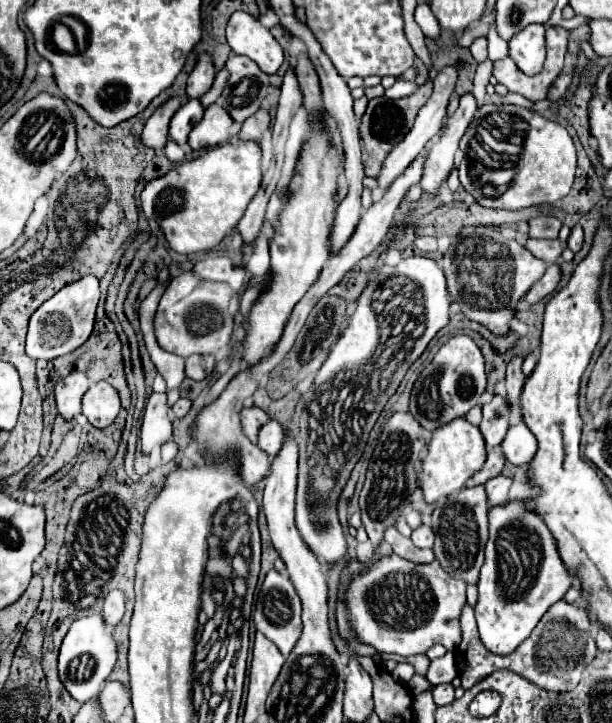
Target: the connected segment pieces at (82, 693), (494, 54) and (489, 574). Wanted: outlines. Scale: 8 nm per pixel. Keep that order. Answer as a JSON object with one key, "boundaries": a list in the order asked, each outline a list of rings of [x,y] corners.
{"boundaries":[[[[97,614],[97,616],[79,618],[73,622],[59,650],[57,670],[59,670],[59,678],[63,686],[67,688],[67,692],[77,702],[85,702],[85,700],[93,700],[99,694],[101,684],[107,680],[107,676],[111,674],[115,666],[115,660],[117,660],[117,644],[111,632],[105,630],[103,618]]],[[[495,24],[491,27],[491,32],[487,34],[487,40],[489,40],[489,60],[495,62],[495,60],[501,60],[501,58],[509,56],[507,42],[503,38],[499,38]]],[[[509,502],[501,504],[489,510],[489,542],[485,548],[485,564],[481,568],[479,576],[479,600],[475,606],[475,618],[479,624],[479,636],[485,648],[497,656],[511,654],[537,626],[541,616],[547,612],[547,608],[555,602],[559,602],[565,592],[569,590],[573,578],[567,574],[557,550],[555,542],[551,542],[551,532],[523,502]]]]}

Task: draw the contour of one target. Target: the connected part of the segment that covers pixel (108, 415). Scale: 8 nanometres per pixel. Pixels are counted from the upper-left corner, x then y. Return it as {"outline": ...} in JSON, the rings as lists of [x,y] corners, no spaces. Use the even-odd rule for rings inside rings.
{"outline":[[[107,382],[93,384],[83,396],[83,414],[95,428],[107,428],[109,424],[113,424],[119,410],[119,394]]]}

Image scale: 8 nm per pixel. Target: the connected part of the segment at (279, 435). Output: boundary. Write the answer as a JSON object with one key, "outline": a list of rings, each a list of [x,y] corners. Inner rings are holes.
{"outline":[[[269,420],[267,424],[263,424],[263,426],[259,428],[257,446],[259,446],[263,452],[267,452],[267,454],[277,454],[277,452],[279,452],[279,446],[281,446],[281,442],[283,442],[283,434],[285,434],[285,430],[283,430],[277,422]]]}

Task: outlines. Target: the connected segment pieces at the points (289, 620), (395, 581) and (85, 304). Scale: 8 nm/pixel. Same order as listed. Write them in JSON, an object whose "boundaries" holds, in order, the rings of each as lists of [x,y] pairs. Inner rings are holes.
{"boundaries":[[[[271,570],[261,586],[261,592],[257,596],[255,602],[255,612],[253,612],[253,622],[255,628],[265,634],[285,656],[291,654],[291,650],[295,648],[299,636],[301,636],[301,602],[299,596],[295,592],[295,588],[291,586],[291,580],[275,570]]],[[[391,554],[351,580],[347,592],[349,620],[359,640],[375,646],[379,652],[413,656],[425,654],[433,644],[455,650],[461,642],[459,618],[467,602],[465,586],[465,582],[443,572],[439,562],[415,564]]],[[[87,276],[61,288],[55,296],[43,302],[29,320],[27,354],[33,360],[53,360],[83,346],[93,332],[99,294],[99,280],[95,276]]]]}

